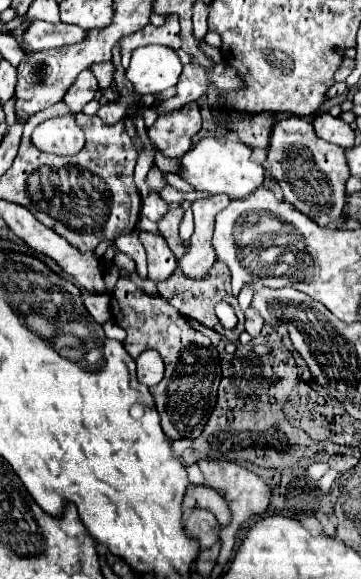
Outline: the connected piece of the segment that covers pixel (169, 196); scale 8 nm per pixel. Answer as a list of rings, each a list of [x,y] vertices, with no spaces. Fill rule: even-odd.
[[[165,186],[165,190],[161,192],[161,196],[163,196],[165,202],[175,204],[175,202],[195,202],[199,198],[209,198],[211,194],[209,192],[189,192],[189,194],[181,194],[173,186]]]

